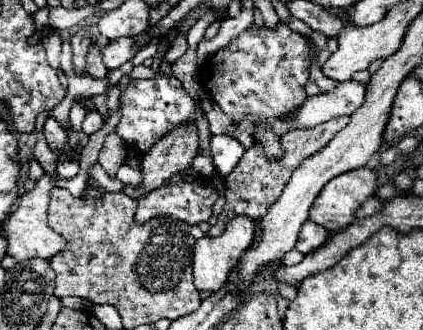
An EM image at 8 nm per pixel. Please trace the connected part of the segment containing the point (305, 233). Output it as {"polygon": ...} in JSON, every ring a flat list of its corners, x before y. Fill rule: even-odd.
{"polygon":[[307,220,307,222,301,226,301,232,299,232,299,236,297,236,295,248,297,248,299,252,305,252,305,254,307,254,307,252,313,252,315,248,319,248,321,244,325,244,327,238,329,238,329,230,325,230,323,226]]}

